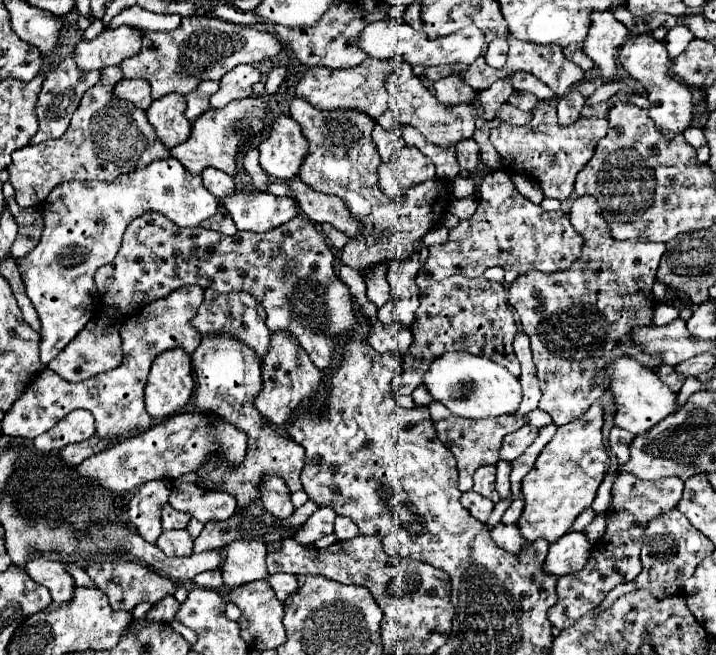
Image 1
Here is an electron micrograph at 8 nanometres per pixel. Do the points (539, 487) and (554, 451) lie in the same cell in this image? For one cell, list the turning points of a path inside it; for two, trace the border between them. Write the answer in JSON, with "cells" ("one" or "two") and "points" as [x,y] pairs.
{"cells":"one","points":[[545,472]]}

